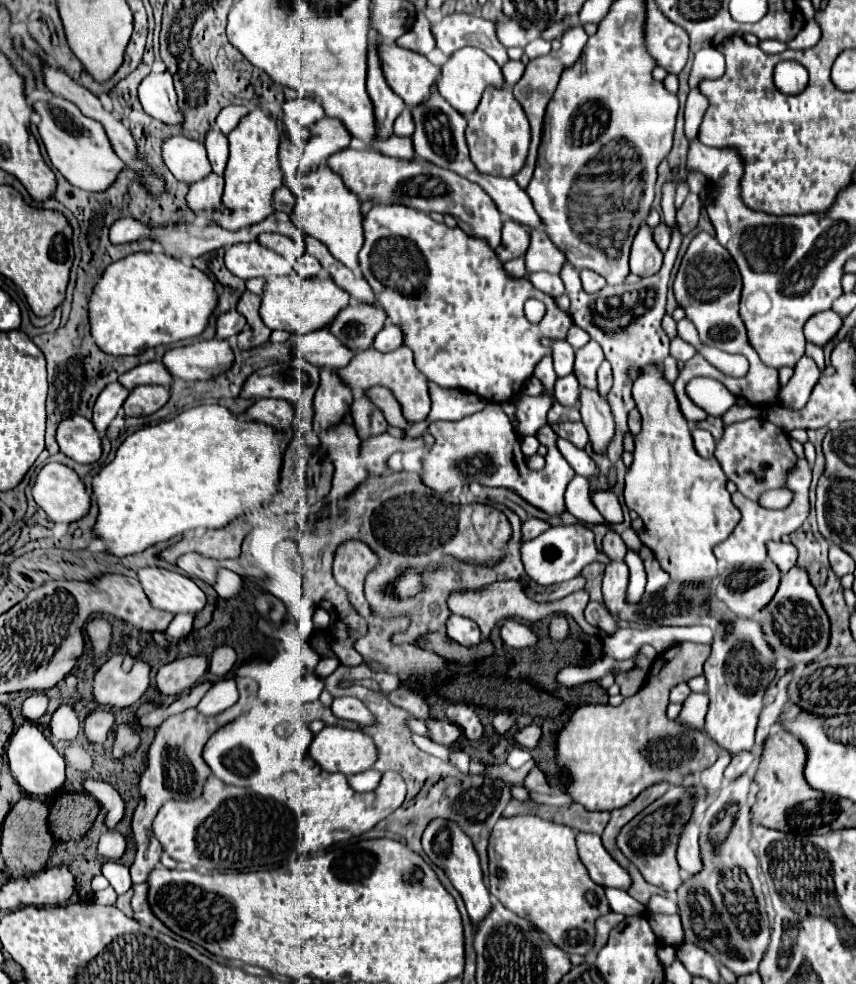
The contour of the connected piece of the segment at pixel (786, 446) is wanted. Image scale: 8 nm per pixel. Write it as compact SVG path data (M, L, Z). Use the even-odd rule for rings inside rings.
M750 418L726 426L724 436L716 442L716 458L724 474L738 486L738 492L754 502L766 490L784 488L788 470L792 470L798 460L788 434L764 418Z

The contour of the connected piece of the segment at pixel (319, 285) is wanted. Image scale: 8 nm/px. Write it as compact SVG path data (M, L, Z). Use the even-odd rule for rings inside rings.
M308 246L299 260L292 262L289 258L284 258L284 272L282 274L272 274L264 279L266 284L261 295L259 314L270 330L286 330L296 336L304 336L308 332L328 328L332 324L332 320L336 318L336 314L350 304L350 294L334 284L332 276L324 270L324 266L314 256L308 254Z

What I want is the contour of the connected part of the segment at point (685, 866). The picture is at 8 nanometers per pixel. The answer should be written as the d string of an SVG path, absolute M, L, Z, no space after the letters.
M688 822L684 828L684 834L680 838L680 844L678 844L678 864L688 876L698 874L700 866L704 866L700 862L698 838L700 838L700 830L696 830L696 824Z

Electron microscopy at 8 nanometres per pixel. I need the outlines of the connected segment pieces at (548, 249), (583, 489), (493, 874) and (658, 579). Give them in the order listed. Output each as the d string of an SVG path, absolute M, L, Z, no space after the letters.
M530 230L530 248L526 252L526 276L534 272L560 274L566 258L542 230Z
M576 476L566 490L568 512L584 524L606 524L604 516L590 502L590 482L584 476Z
M532 814L500 818L490 836L488 856L490 856L490 892L506 908L534 922L552 942L556 942L556 946L560 946L568 954L586 954L588 950L592 950L596 940L594 922L598 916L610 914L612 910L608 906L604 888L600 888L596 882L592 882L592 878L588 878L588 872L580 862L576 850L576 832L572 828L542 820Z
M648 556L644 560L646 566L646 574L648 574L648 584L646 584L646 594L654 594L658 590L662 590L668 584L668 574L660 568L660 564L656 562L656 556Z

